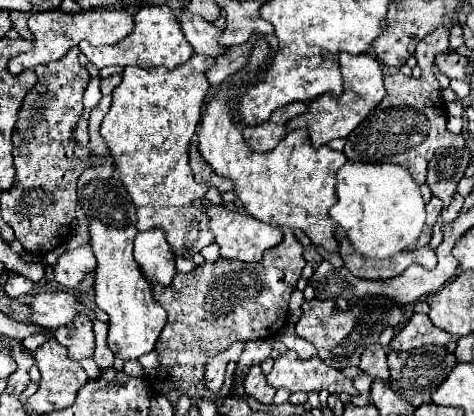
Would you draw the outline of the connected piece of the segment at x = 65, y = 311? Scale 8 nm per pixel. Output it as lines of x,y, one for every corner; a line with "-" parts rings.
87,274
87,278
83,278
81,286
75,290
54,290
41,291
39,294
31,296
31,320
43,328
55,330
59,326
65,326
69,322
73,322
73,318
77,316
77,302
79,302
79,294
85,294
89,290
93,290
93,280
95,274

